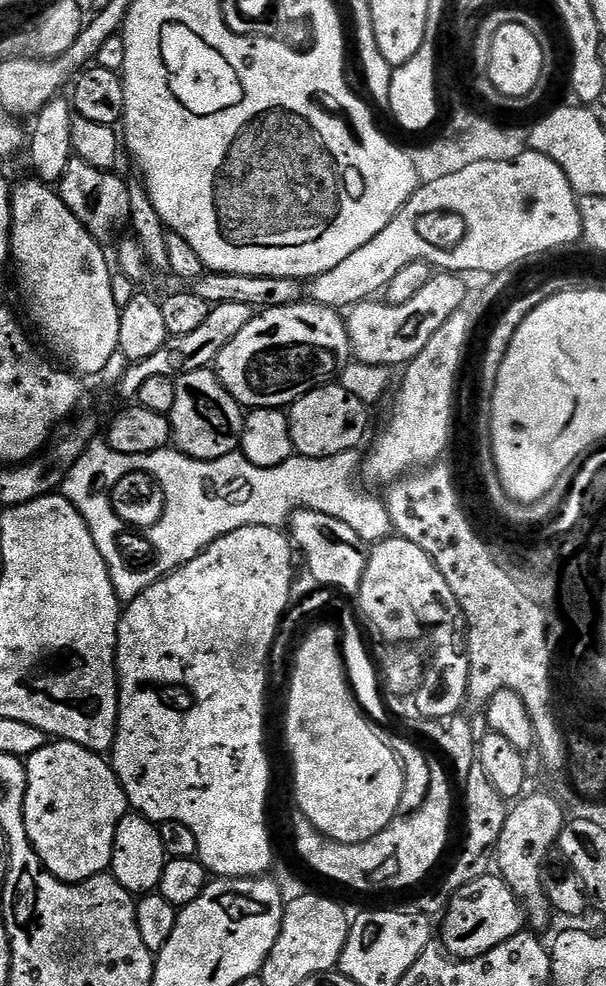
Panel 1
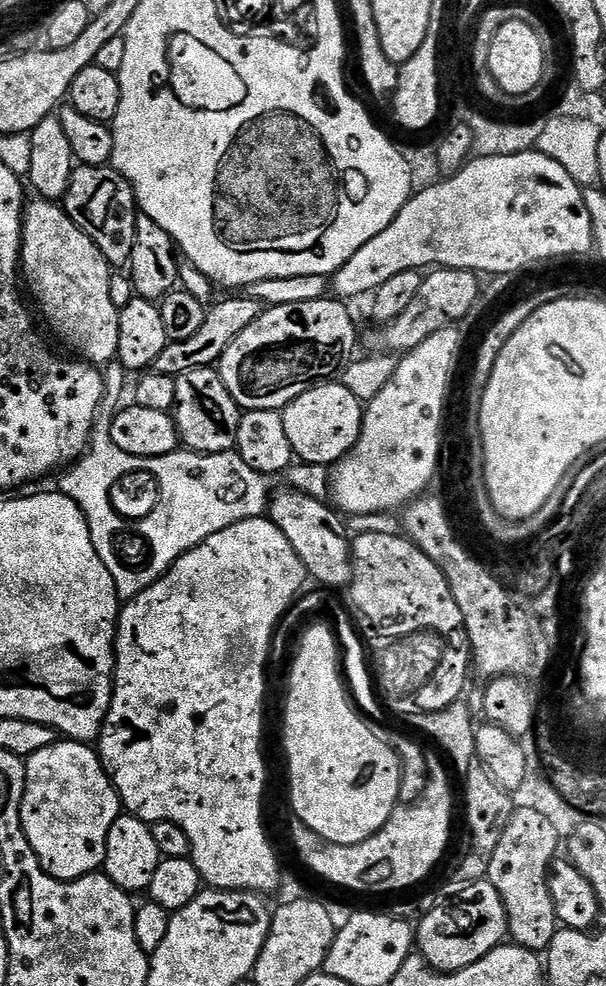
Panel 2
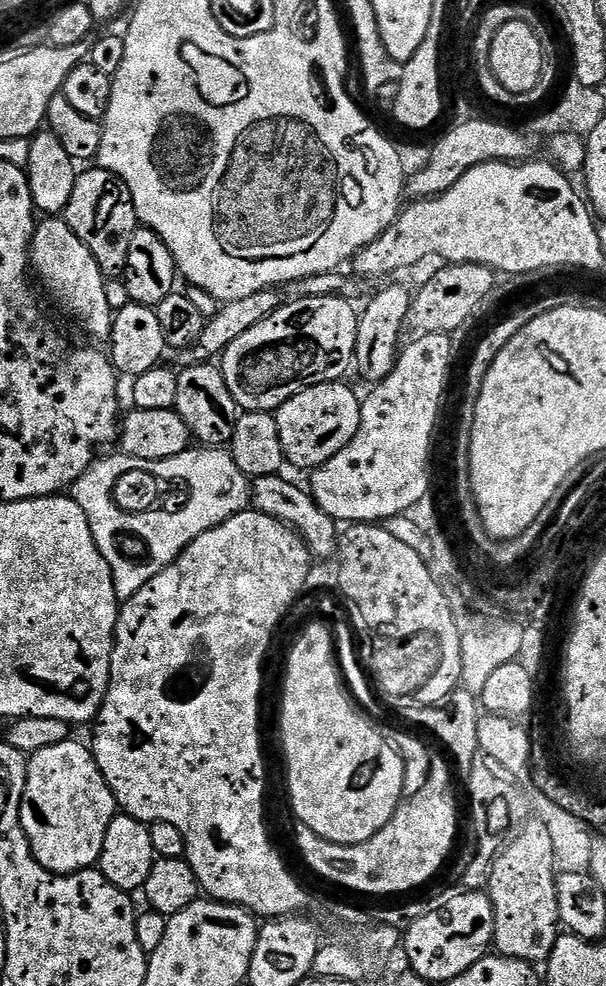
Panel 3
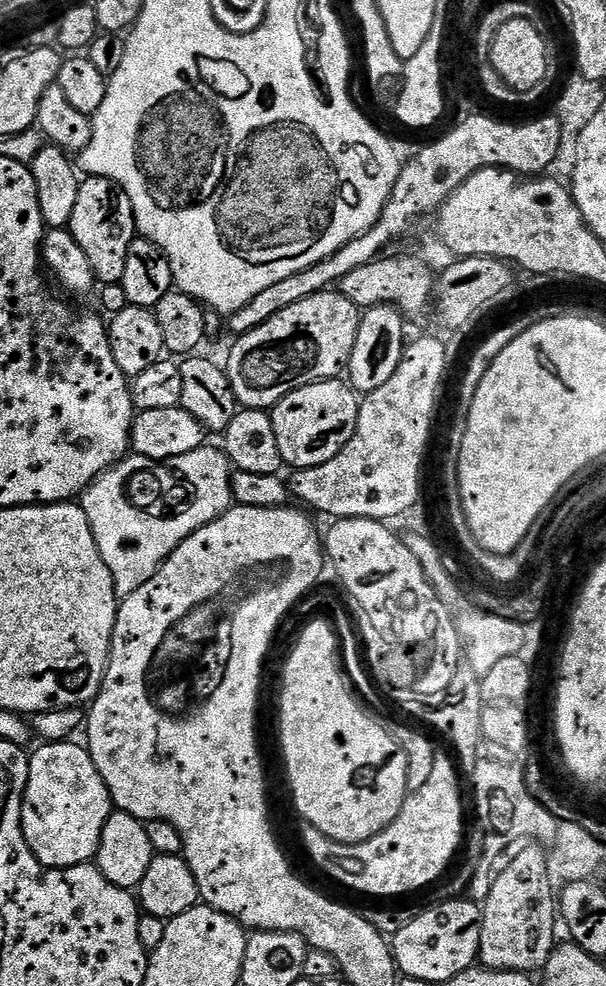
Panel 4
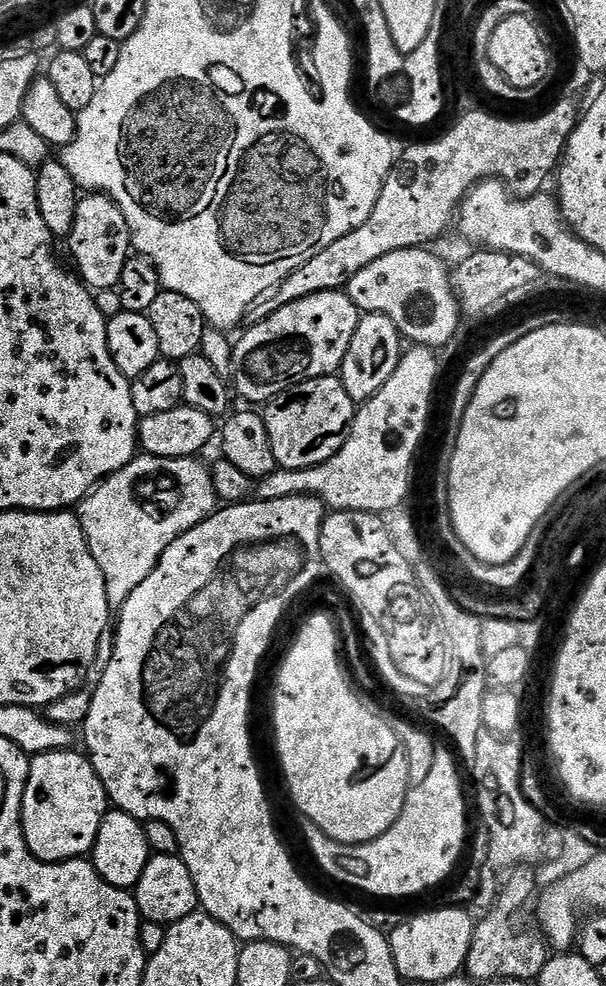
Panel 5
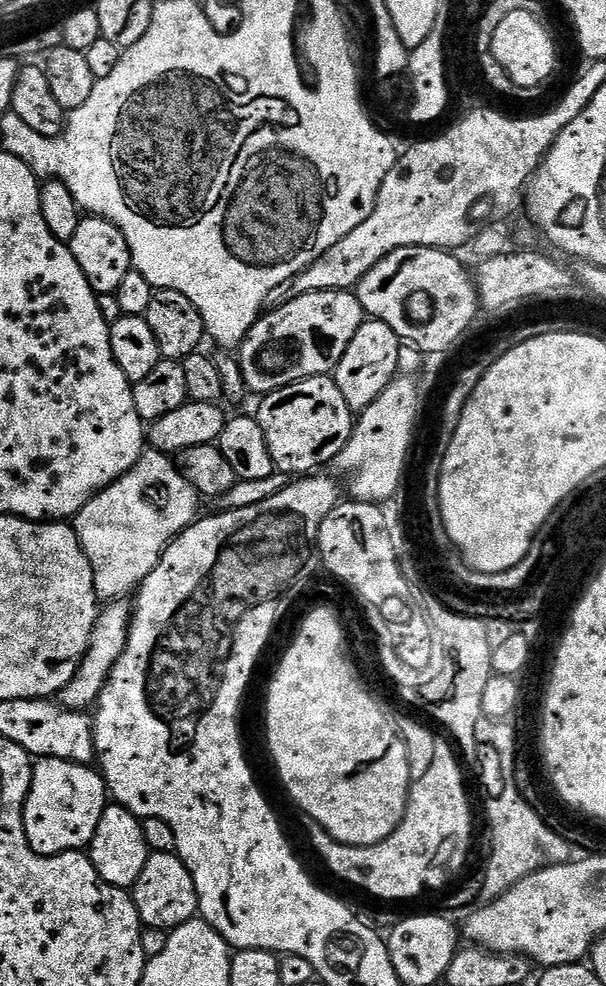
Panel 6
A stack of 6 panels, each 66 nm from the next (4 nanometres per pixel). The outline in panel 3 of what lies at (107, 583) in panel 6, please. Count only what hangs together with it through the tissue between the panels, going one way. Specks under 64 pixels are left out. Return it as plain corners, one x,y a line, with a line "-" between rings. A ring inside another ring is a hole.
192,446
174,458
154,460
154,468
164,472
164,506
152,516
138,516
132,510
112,504
110,494
122,474
130,468
150,466
146,458
117,454
101,455
78,478
74,498
90,522
94,542
112,571
117,597
129,600
146,582
153,580
170,566
206,530
217,528
250,504
250,480
244,475
231,451
224,446
-
138,534
142,534
154,552
136,552

